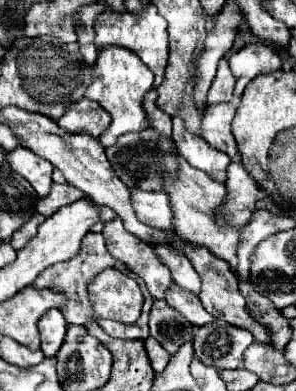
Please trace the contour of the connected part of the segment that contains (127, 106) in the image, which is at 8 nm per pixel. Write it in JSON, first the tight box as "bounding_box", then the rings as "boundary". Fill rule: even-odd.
{"bounding_box":[85,46,153,148],"boundary":[[[105,46],[99,50],[99,58],[93,66],[93,80],[85,92],[85,98],[99,102],[111,114],[109,128],[103,130],[99,136],[99,142],[105,148],[115,144],[115,140],[125,132],[139,132],[147,128],[147,118],[141,108],[141,102],[151,88],[153,88],[153,74],[135,52],[123,46]]]}

